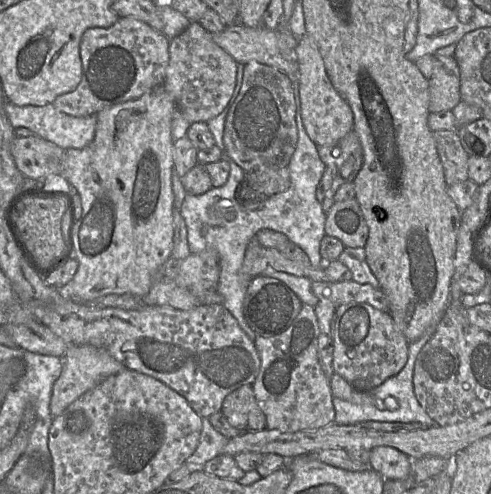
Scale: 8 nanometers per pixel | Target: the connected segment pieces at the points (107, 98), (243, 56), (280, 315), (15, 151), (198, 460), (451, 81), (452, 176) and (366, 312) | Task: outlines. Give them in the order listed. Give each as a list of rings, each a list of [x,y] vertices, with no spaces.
[[[120,17],[108,28],[88,28],[80,43],[82,79],[75,90],[59,95],[54,106],[68,115],[85,117],[163,86],[170,42],[162,32],[133,17]]]
[[[232,25],[211,34],[213,41],[240,64],[257,61],[297,77],[299,65],[294,53],[293,60],[282,56],[278,47],[278,31],[266,27]]]
[[[264,275],[253,277],[243,301],[243,314],[256,336],[272,337],[284,332],[299,314],[303,303],[292,290],[277,278]]]
[[[38,135],[16,136],[11,152],[17,168],[25,177],[39,180],[60,174],[64,149]]]
[[[202,418],[199,444],[195,452],[185,461],[190,473],[203,471],[204,465],[209,460],[222,455],[229,440],[210,425],[208,418]]]
[[[426,54],[414,61],[429,84],[430,113],[451,111],[461,101],[460,69],[453,56]]]
[[[439,130],[433,132],[433,135],[446,184],[450,186],[468,180],[469,155],[464,150],[457,131]]]
[[[351,302],[336,307],[333,327],[333,370],[353,388],[370,392],[397,375],[408,358],[408,340],[389,312],[367,303]]]

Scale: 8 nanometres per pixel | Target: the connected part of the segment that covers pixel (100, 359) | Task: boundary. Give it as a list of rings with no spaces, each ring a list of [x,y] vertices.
[[[88,344],[69,345],[67,352],[63,356],[61,374],[53,385],[50,401],[50,411],[53,418],[59,416],[71,403],[107,377],[125,369],[125,366],[111,356],[104,348]]]

